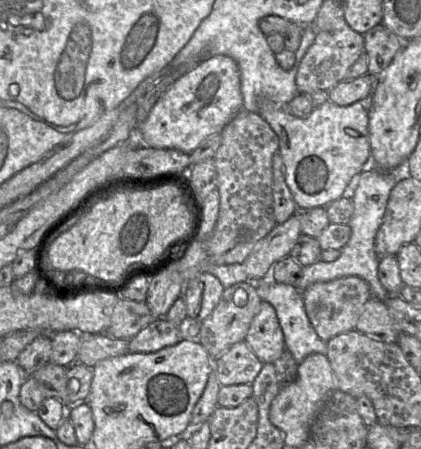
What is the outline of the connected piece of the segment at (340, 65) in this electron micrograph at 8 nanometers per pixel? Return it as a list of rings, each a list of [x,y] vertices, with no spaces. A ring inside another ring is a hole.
[[[339,19],[331,30],[317,32],[313,44],[308,48],[297,69],[295,82],[298,93],[331,90],[345,80],[346,74],[363,52],[363,35],[351,29],[345,19]]]

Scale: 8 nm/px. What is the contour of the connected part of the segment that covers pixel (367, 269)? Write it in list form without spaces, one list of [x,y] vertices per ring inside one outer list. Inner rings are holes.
[[[374,162],[366,163],[359,174],[357,188],[351,198],[354,212],[348,225],[351,228],[351,236],[346,245],[341,249],[338,259],[333,262],[317,261],[314,264],[302,268],[302,274],[296,281],[295,286],[300,291],[317,282],[328,282],[342,277],[357,276],[365,280],[371,290],[372,298],[386,302],[386,300],[397,294],[390,294],[382,285],[378,276],[380,258],[375,252],[375,238],[380,228],[386,211],[390,192],[402,175],[399,172],[388,172],[378,169]]]

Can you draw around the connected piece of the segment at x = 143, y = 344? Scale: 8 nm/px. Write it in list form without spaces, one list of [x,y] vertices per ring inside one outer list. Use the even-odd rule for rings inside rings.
[[[164,317],[157,318],[141,329],[129,340],[129,352],[151,353],[183,340],[179,326],[175,326]]]

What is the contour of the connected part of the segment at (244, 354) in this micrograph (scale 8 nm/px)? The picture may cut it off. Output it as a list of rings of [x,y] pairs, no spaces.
[[[245,340],[233,344],[213,360],[221,386],[252,384],[264,364]]]

